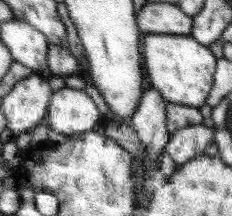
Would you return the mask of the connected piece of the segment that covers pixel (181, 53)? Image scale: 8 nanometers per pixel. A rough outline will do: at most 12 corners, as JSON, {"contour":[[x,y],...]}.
{"contour":[[149,33],[144,66],[170,103],[200,108],[215,53],[190,35]]}

